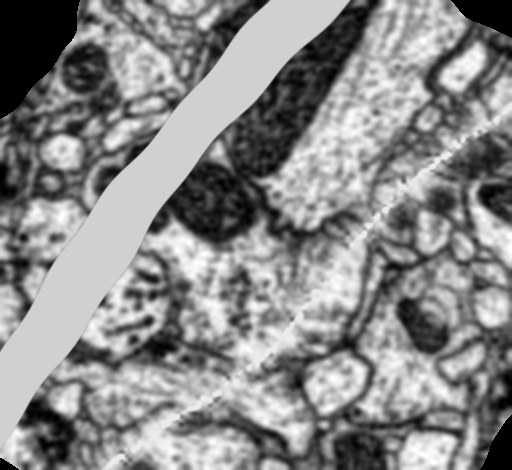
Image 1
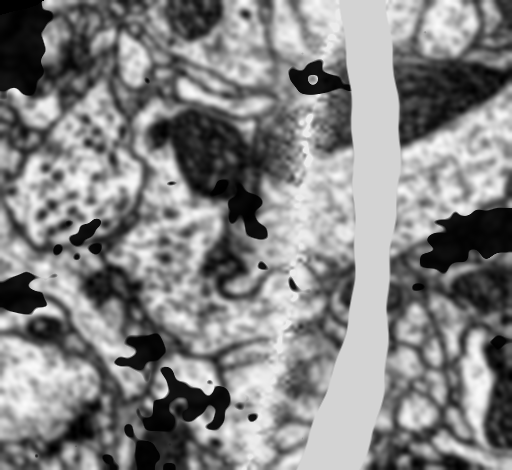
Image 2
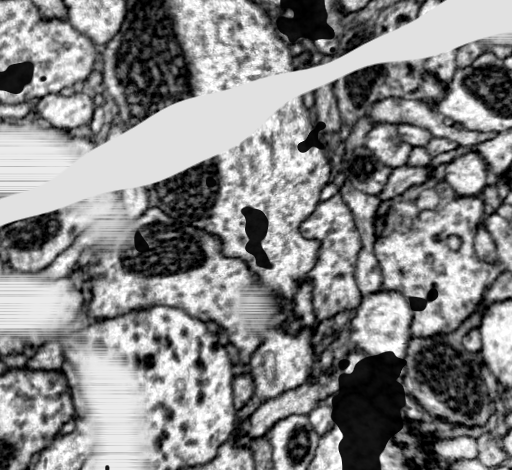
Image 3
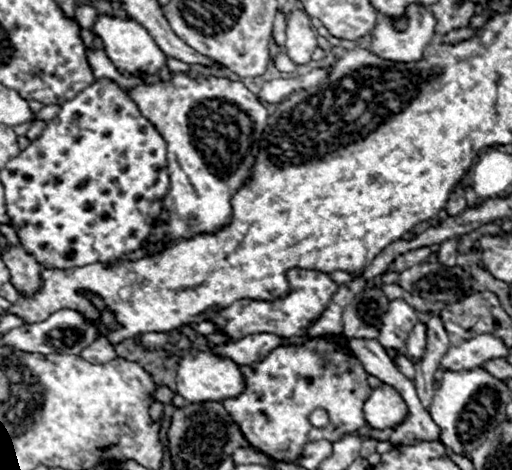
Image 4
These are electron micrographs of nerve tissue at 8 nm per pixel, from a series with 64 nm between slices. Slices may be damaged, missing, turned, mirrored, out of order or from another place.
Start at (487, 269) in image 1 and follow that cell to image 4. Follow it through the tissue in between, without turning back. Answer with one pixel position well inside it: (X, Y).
(404, 364)

